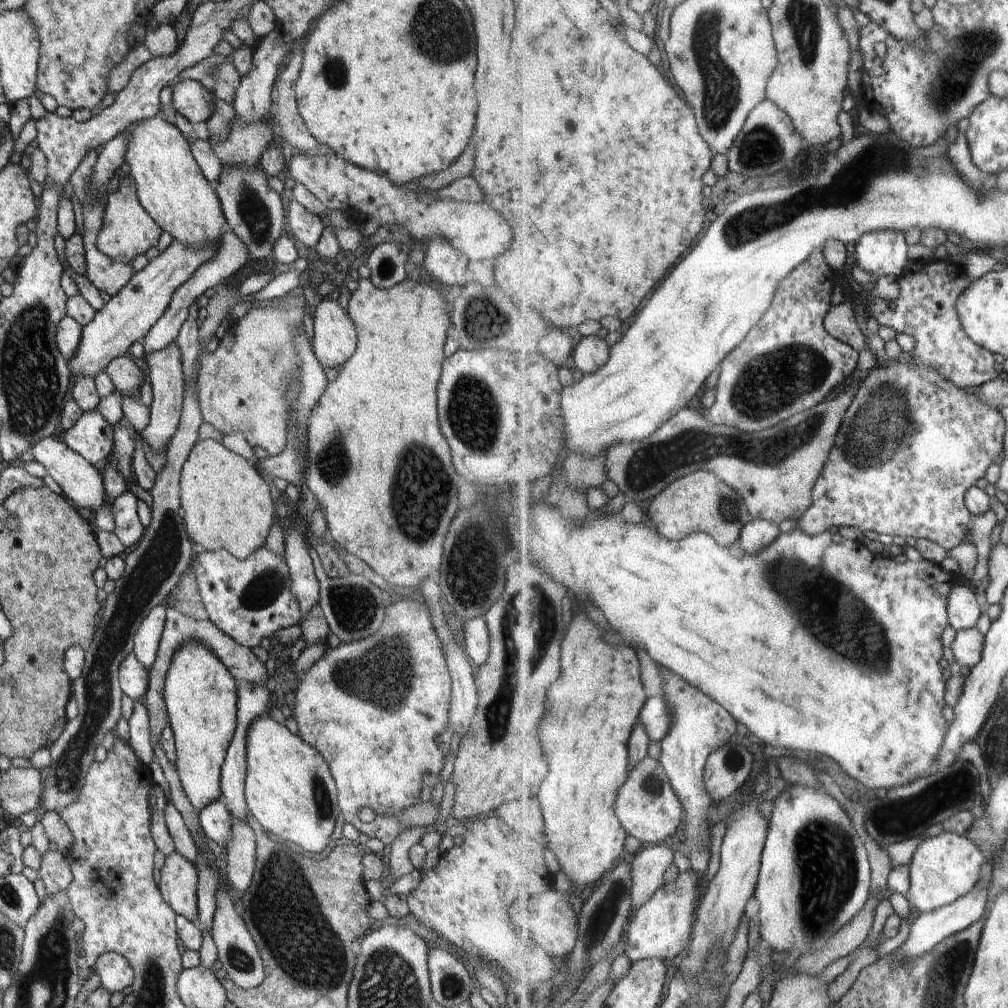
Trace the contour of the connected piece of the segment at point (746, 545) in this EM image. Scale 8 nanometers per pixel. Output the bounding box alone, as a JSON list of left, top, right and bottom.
[740,519,782,556]

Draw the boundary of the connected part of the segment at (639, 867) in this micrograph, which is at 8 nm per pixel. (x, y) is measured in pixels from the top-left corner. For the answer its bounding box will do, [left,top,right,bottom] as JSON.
[632,844,675,908]

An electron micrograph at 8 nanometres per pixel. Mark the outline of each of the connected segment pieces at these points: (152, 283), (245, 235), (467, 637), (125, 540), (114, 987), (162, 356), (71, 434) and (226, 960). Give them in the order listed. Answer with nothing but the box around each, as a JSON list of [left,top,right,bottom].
[[66,240,215,376],[214,166,287,260],[464,617,490,667],[111,490,145,548],[94,952,133,992],[139,340,185,454],[64,409,113,465],[210,883,266,990]]

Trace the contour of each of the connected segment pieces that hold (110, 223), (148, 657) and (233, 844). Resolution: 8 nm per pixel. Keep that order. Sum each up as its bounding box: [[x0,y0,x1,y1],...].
[[95,176,163,264],[133,603,166,671],[226,817,256,894]]

